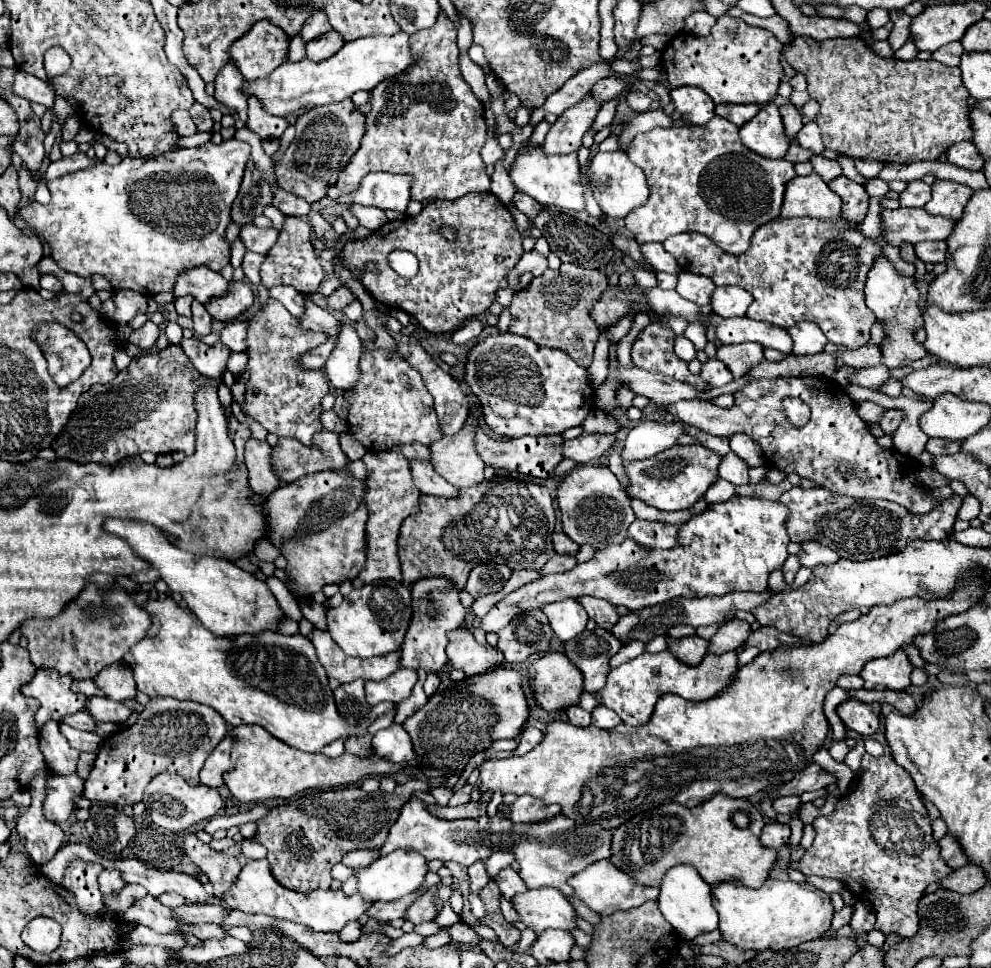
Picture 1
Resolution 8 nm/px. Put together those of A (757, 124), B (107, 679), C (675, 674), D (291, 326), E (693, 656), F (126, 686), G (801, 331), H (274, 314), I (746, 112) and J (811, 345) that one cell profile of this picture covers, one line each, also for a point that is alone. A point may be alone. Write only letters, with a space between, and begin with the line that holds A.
A
B F
C
D H
E
G J
I

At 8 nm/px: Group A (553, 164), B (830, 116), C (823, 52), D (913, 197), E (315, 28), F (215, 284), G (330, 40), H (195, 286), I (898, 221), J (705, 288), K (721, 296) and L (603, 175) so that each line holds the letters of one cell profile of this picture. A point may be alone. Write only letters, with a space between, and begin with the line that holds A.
A
B C
D
E
F H
G
I
J
K
L

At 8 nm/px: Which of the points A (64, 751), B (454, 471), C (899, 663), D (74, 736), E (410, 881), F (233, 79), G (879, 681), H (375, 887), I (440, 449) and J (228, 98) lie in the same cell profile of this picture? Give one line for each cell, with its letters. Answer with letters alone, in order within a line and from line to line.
A
B I
C G
D
E H
F J

